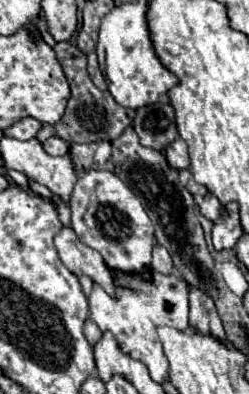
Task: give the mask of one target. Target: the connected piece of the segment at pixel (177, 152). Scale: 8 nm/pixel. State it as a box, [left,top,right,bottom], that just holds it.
[167,138,189,170]

